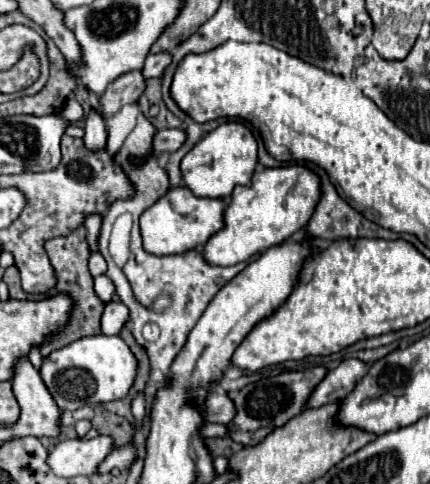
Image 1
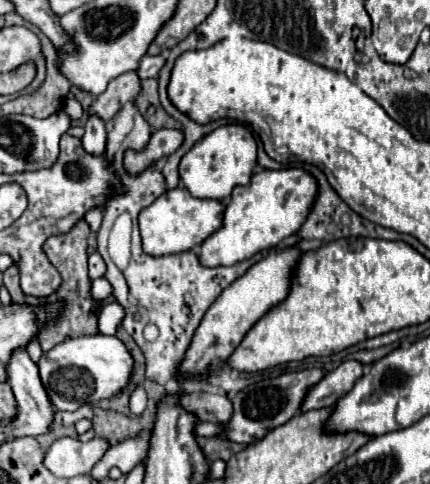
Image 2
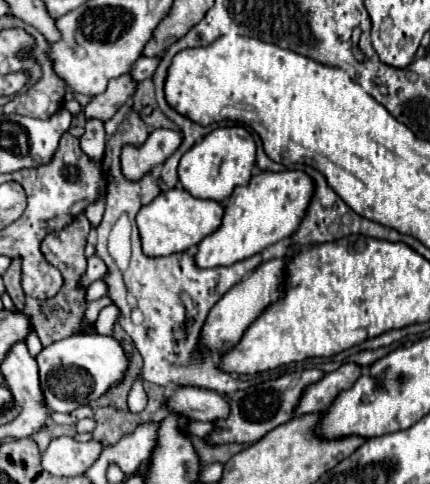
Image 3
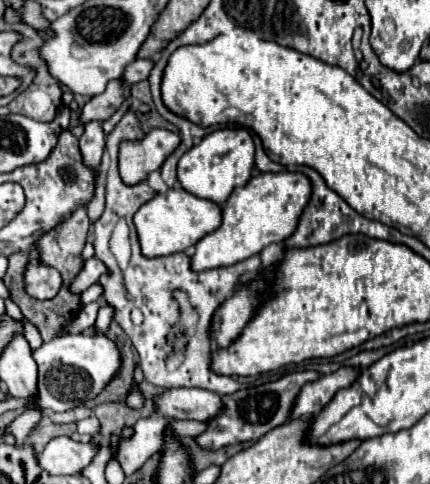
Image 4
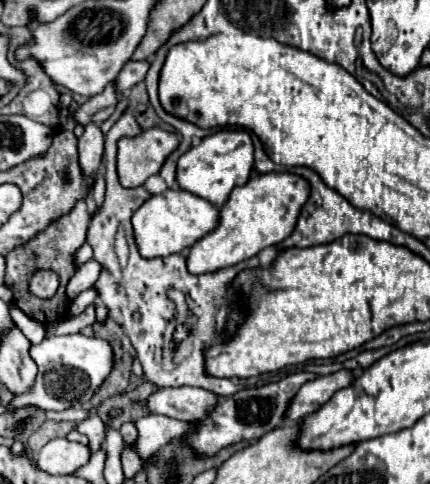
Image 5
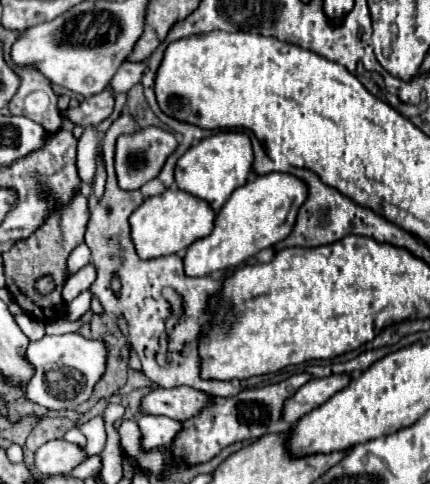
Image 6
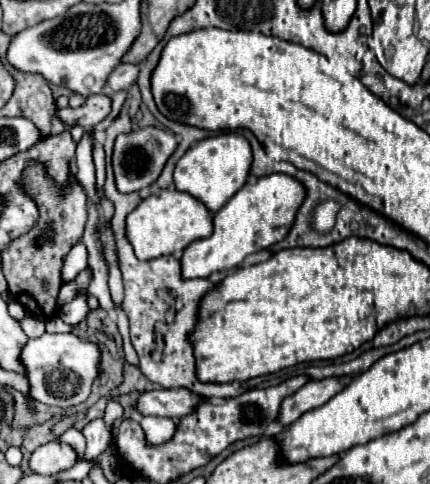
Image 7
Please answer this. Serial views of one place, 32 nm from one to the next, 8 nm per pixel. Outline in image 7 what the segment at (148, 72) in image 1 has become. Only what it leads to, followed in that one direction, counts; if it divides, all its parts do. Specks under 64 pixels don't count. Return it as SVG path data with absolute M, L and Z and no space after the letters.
M120 64L108 78L106 86L112 92L120 92L120 90L128 90L132 84L136 84L140 74L140 66L138 64Z

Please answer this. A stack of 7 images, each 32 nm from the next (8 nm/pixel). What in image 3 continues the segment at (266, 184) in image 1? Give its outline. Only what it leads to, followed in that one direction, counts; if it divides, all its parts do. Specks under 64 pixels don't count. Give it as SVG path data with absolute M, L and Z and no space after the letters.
M304 170L258 172L256 176L252 176L250 184L238 186L232 192L224 208L222 226L198 244L196 264L200 268L232 266L280 242L282 238L292 236L292 232L296 232L296 228L300 226L300 216L304 216L308 200L312 200L312 192L314 184L312 180L308 180L308 174Z

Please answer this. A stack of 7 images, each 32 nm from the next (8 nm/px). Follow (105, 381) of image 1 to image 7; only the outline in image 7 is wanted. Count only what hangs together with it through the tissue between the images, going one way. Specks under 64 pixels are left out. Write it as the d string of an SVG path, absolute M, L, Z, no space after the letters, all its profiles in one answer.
M44 334L28 340L22 350L22 364L30 376L30 398L52 408L74 408L82 404L92 390L92 382L100 374L100 346L82 340L76 334Z

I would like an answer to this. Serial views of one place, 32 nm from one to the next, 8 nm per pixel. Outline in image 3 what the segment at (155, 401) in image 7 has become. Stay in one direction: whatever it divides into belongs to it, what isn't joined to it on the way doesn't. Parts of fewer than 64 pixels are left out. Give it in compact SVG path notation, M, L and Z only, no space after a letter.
M191 385L178 388L168 398L166 406L186 418L204 422L224 420L224 416L228 416L228 402L224 394L212 390L198 390L196 386Z

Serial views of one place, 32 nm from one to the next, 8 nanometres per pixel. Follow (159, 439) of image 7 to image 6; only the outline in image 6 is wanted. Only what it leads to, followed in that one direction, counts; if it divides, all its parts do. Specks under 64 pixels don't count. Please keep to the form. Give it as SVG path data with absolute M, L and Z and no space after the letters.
M144 414L136 424L140 426L142 434L140 446L144 448L144 452L168 446L180 434L182 428L182 422L178 420L166 416L148 416L148 414Z

